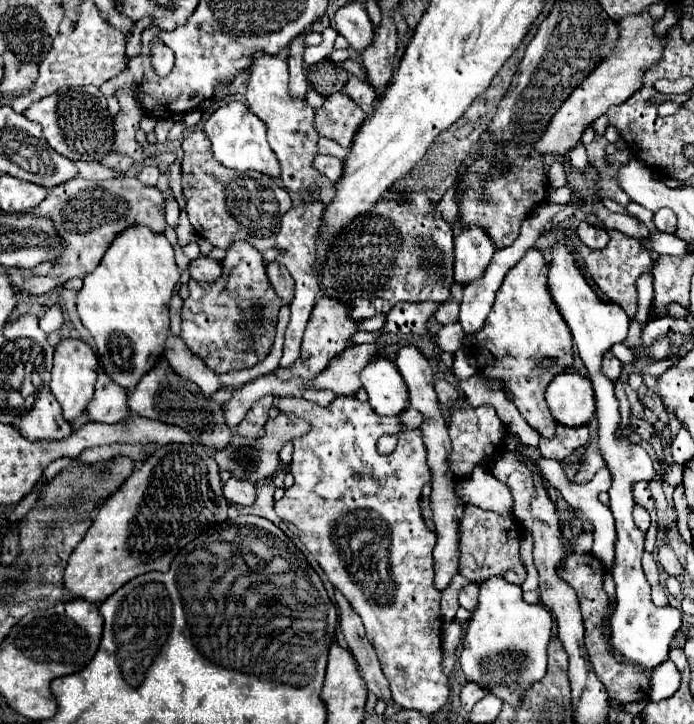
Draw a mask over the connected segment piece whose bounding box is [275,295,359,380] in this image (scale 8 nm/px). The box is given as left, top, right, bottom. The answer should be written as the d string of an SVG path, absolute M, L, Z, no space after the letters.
M321 295L317 299L313 313L311 313L311 319L307 323L299 359L291 367L279 367L275 371L276 377L281 380L289 380L295 377L313 379L319 371L323 371L323 367L327 367L327 363L339 351L343 351L349 345L349 339L357 333L357 325L359 325L359 321L347 317L347 303L339 303L339 299L327 299L327 295Z

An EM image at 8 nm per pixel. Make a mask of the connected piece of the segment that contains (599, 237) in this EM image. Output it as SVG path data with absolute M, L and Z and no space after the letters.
M581 221L581 223L579 223L577 235L579 235L579 239L581 239L587 247L591 247L591 249L603 249L603 247L607 247L607 243L609 243L609 239L611 239L605 229L595 227L595 225L589 225L587 221Z

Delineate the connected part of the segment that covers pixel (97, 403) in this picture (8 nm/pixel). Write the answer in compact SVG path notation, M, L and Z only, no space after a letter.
M101 369L95 385L95 397L87 405L87 415L99 423L119 423L129 417L127 399L129 391L111 381L111 377Z

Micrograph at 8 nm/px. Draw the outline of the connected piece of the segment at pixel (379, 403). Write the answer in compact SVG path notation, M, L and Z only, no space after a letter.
M387 357L373 359L361 371L361 385L369 395L369 405L377 415L399 415L407 409L407 387L395 363Z

